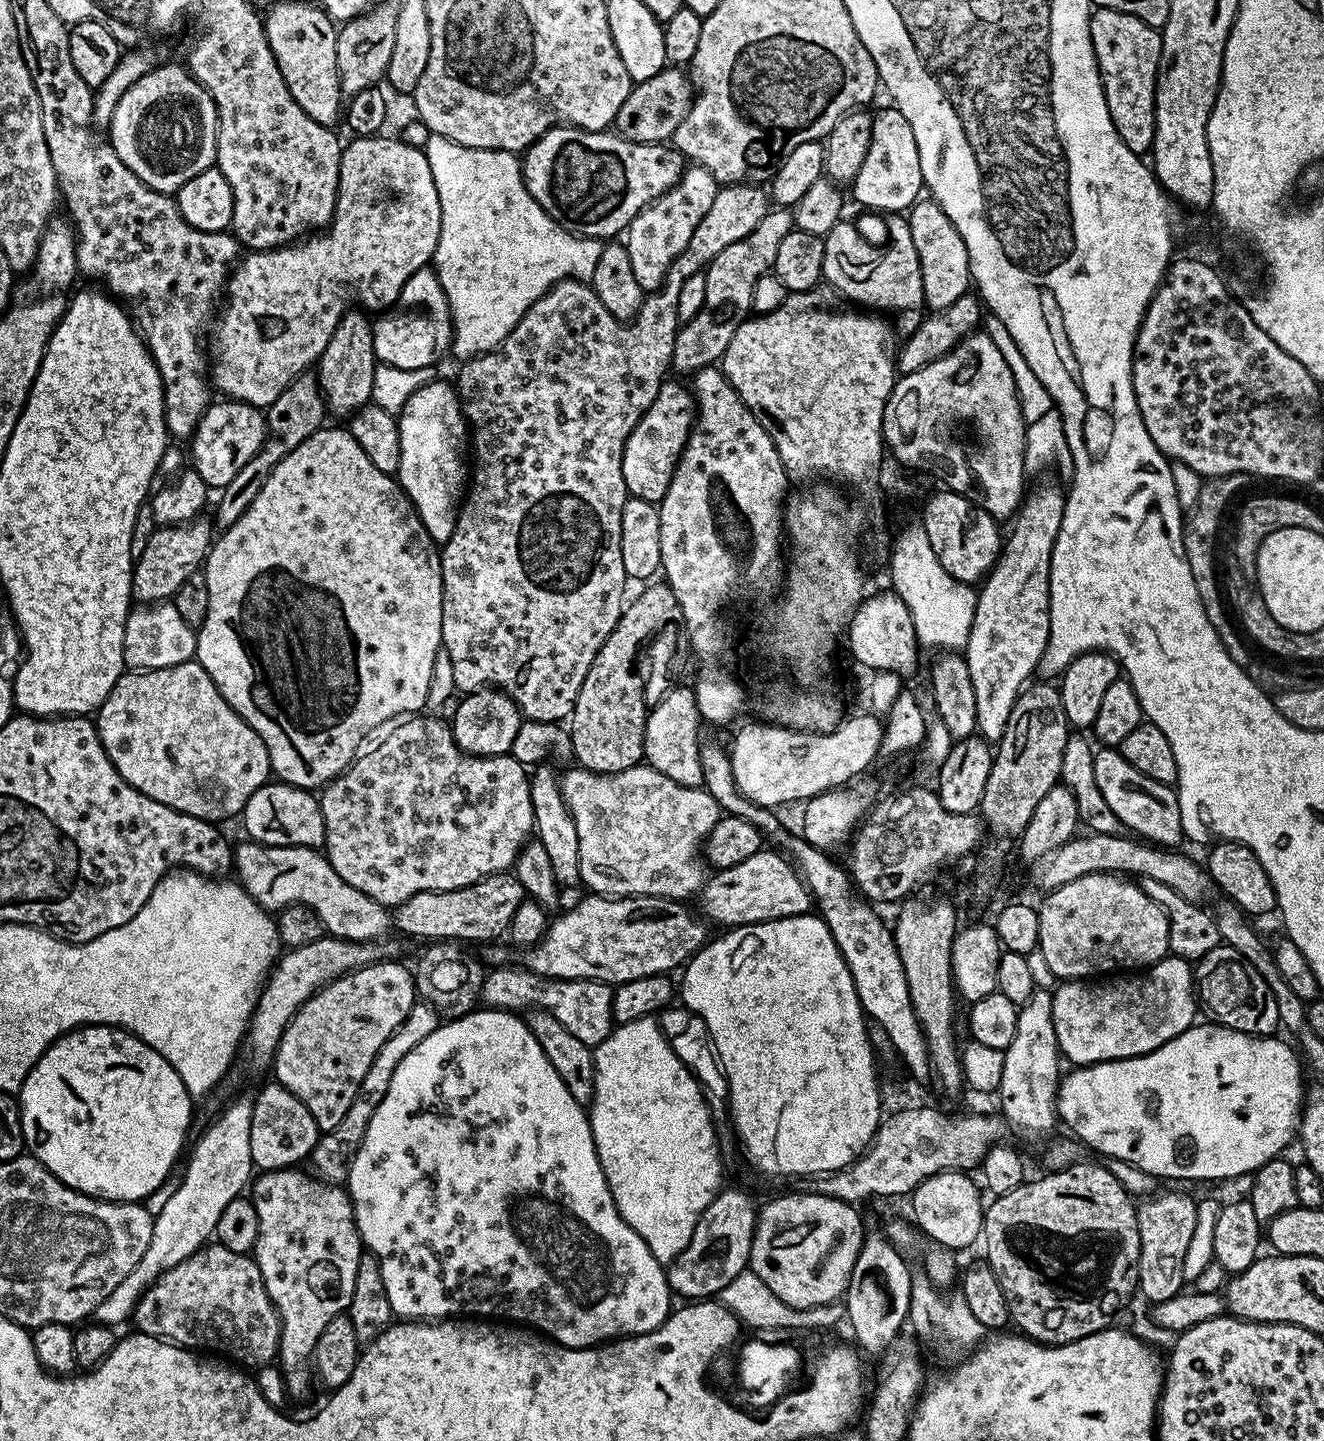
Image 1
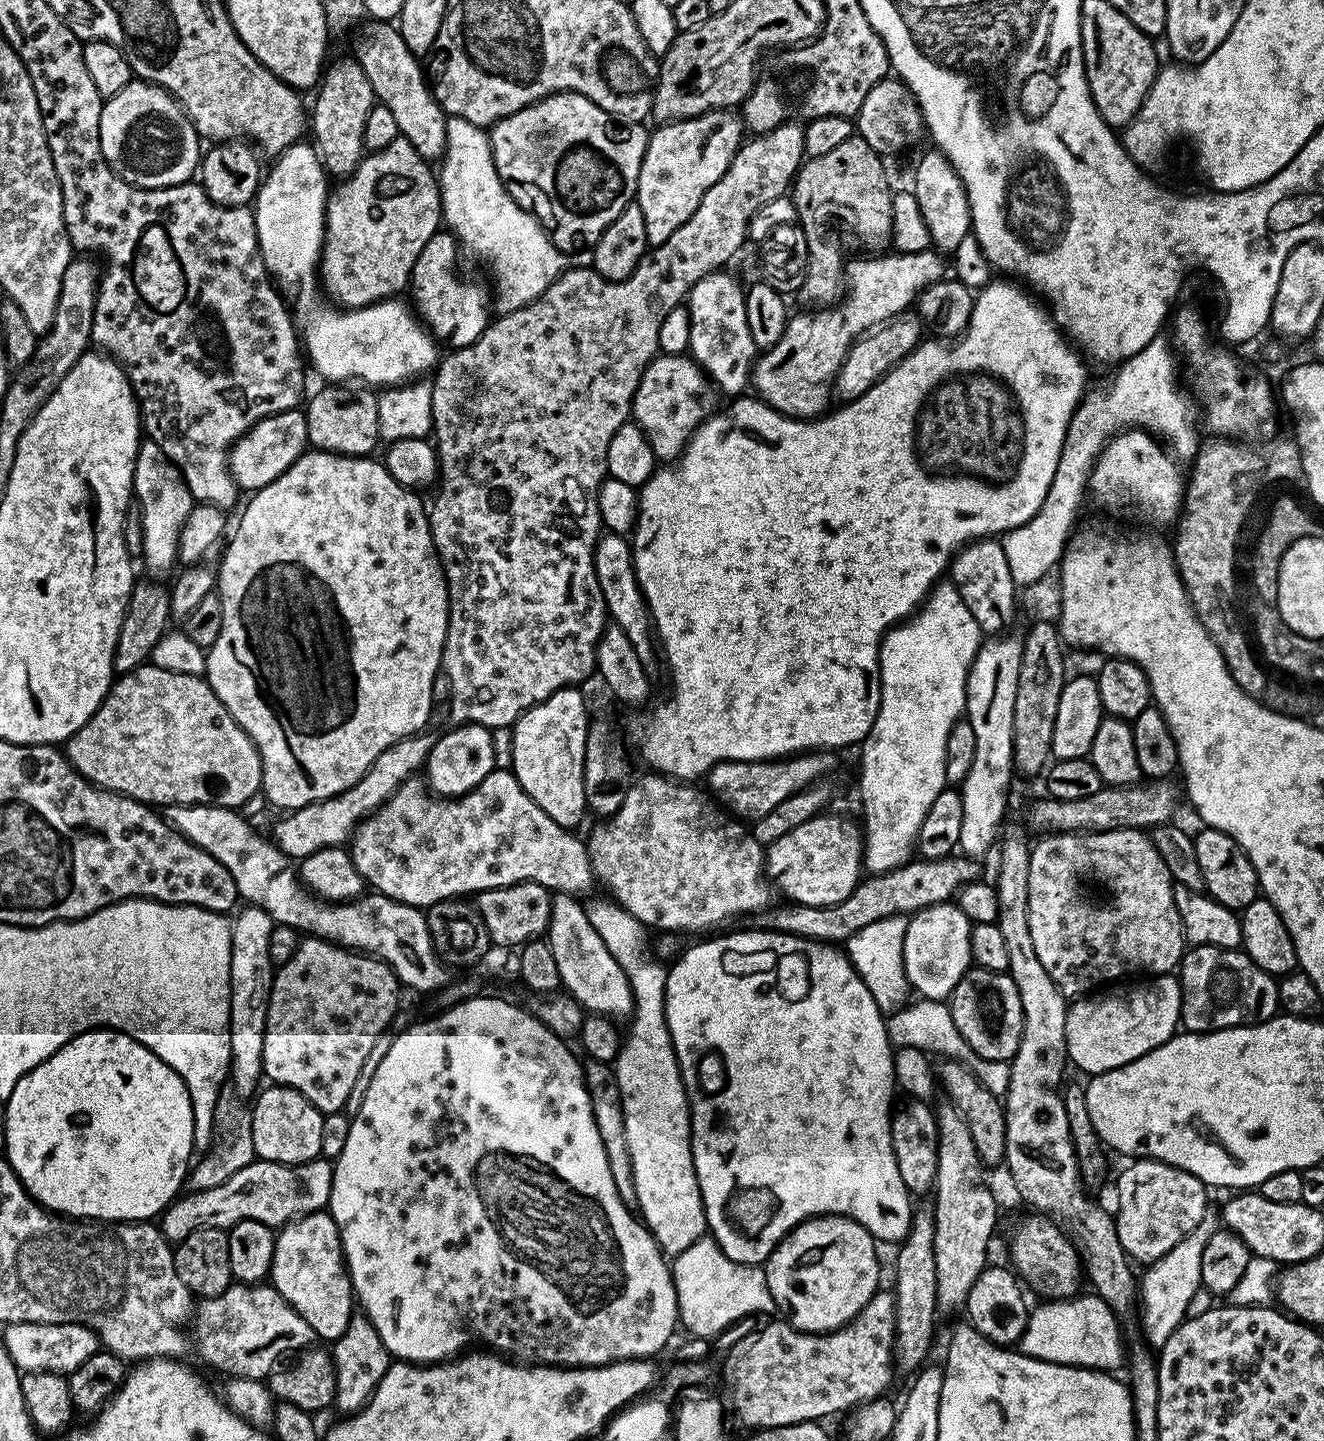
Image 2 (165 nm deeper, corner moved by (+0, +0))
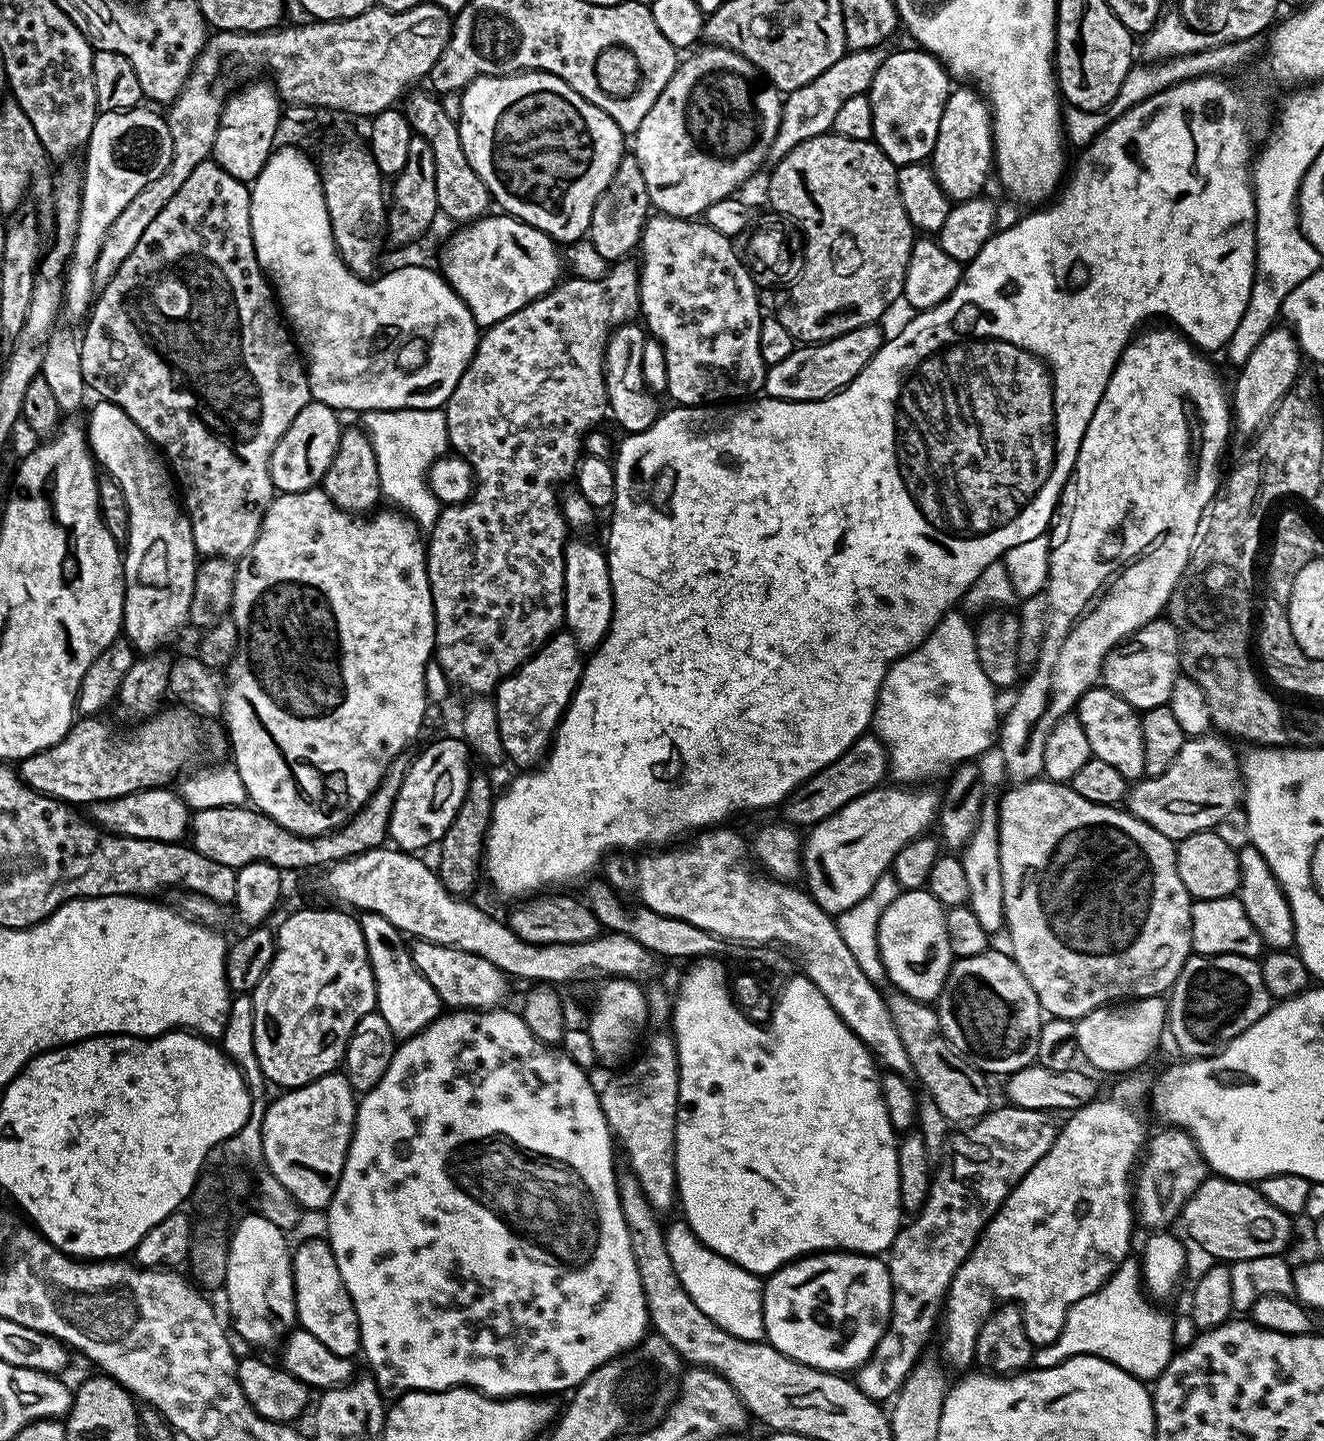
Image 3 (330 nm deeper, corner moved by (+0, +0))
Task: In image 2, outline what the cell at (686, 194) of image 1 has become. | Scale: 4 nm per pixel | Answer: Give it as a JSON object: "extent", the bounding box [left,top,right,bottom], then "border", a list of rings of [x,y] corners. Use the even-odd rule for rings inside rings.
{"extent":[634,114,738,247],"border":[[[707,114],[699,119],[661,123],[657,132],[649,135],[648,149],[639,168],[634,202],[642,212],[646,243],[651,247],[666,242],[690,218],[706,190],[720,180],[732,160],[738,139],[732,132],[712,136],[712,118]]]}

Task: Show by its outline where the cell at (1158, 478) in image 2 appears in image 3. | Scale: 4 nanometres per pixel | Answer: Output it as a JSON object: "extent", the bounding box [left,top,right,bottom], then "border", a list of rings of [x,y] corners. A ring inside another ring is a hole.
{"extent":[998,327,1230,782],"border":[[[1175,327],[1152,328],[1149,332],[1141,331],[1133,335],[1128,347],[1120,355],[1120,361],[1114,366],[1110,374],[1110,382],[1106,382],[1106,390],[1086,426],[1086,434],[1080,443],[1076,467],[1072,470],[1070,483],[1066,489],[1066,503],[1062,508],[1062,515],[1051,525],[1049,550],[1049,576],[1047,594],[1050,598],[1052,614],[1048,618],[1048,633],[1044,645],[1040,648],[1040,657],[1031,669],[1032,677],[1025,679],[1015,693],[1016,701],[1012,709],[1002,716],[1002,723],[998,733],[998,752],[1004,759],[1004,768],[1012,782],[1035,780],[1043,773],[1046,762],[1046,738],[1050,738],[1050,730],[1058,726],[1063,716],[1069,715],[1079,705],[1080,700],[1101,679],[1104,660],[1117,644],[1128,639],[1132,633],[1137,632],[1144,624],[1157,619],[1167,609],[1168,600],[1172,597],[1176,583],[1184,573],[1188,559],[1192,553],[1194,530],[1198,530],[1198,522],[1218,491],[1218,476],[1216,480],[1216,467],[1220,464],[1220,455],[1224,452],[1224,443],[1228,440],[1230,432],[1230,396],[1226,391],[1226,384],[1220,381],[1216,368],[1211,364],[1207,355],[1201,354],[1196,345],[1181,334]]]}

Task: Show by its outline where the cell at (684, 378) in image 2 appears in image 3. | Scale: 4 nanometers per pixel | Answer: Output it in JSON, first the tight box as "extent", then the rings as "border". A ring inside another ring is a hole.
{"extent":[604,322,662,433],"border":[[[625,322],[609,335],[608,346],[604,353],[604,381],[608,391],[608,410],[611,419],[616,419],[624,427],[625,433],[646,430],[662,411],[661,405],[656,405],[657,397],[649,392],[642,378],[643,345],[641,325],[636,322]]]}

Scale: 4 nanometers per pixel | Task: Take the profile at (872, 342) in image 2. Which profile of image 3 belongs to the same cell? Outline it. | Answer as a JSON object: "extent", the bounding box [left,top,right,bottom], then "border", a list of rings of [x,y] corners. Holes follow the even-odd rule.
{"extent":[763,324,886,400],"border":[[[863,324],[833,340],[821,340],[818,344],[805,343],[793,347],[782,362],[767,365],[764,373],[763,395],[770,400],[821,400],[841,392],[848,383],[878,354],[886,336],[879,332],[876,324]]]}

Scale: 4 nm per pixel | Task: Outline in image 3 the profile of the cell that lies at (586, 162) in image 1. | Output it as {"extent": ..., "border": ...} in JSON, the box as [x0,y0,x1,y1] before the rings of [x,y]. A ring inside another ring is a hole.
{"extent":[458,72,626,246],"border":[[[515,72],[513,76],[479,76],[462,89],[460,96],[461,114],[458,121],[460,145],[462,150],[466,150],[466,158],[470,162],[470,166],[474,166],[478,178],[482,178],[482,182],[486,182],[489,197],[495,203],[497,200],[504,207],[501,209],[507,215],[542,230],[551,240],[557,241],[561,245],[568,246],[575,241],[585,239],[588,235],[595,203],[602,198],[603,192],[610,186],[611,179],[618,170],[619,162],[626,153],[626,147],[624,147],[626,134],[616,125],[614,118],[610,118],[610,114],[598,110],[598,106],[586,102],[586,98],[582,98],[582,94],[578,94],[566,82],[562,82],[562,78],[549,72]]]}

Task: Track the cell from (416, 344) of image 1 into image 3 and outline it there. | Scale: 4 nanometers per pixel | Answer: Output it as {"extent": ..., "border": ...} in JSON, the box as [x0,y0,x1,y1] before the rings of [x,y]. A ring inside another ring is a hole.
{"extent":[438,215,562,326],"border":[[[492,215],[457,227],[438,263],[444,280],[460,295],[480,326],[502,322],[502,318],[546,295],[562,280],[562,252],[557,241],[518,218]]]}

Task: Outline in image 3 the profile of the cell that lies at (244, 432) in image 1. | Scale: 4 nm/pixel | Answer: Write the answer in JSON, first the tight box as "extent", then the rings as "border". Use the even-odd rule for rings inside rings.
{"extent":[268,400,342,493],"border":[[[317,400],[298,410],[298,418],[290,422],[286,434],[282,434],[278,446],[274,446],[274,454],[270,454],[268,469],[277,493],[310,490],[323,481],[326,470],[330,470],[330,462],[334,462],[334,450],[338,450],[342,431],[339,418],[337,409]]]}

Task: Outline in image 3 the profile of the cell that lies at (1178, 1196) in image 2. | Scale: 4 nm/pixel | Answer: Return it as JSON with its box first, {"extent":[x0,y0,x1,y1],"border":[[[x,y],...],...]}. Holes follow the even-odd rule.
{"extent":[1134,1127,1210,1230],"border":[[[1161,1127],[1156,1137],[1149,1139],[1146,1151],[1134,1172],[1134,1212],[1148,1230],[1164,1230],[1183,1213],[1188,1199],[1208,1179],[1210,1169],[1198,1150],[1196,1139],[1183,1128]]]}

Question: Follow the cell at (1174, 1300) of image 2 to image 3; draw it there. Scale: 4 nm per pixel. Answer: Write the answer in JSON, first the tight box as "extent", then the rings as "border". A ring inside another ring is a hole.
{"extent":[1034,1259,1174,1382],"border":[[[1135,1259],[1124,1260],[1112,1272],[1112,1276],[1096,1292],[1074,1302],[1066,1314],[1062,1334],[1054,1342],[1037,1347],[1034,1352],[1034,1364],[1038,1368],[1053,1368],[1071,1356],[1097,1356],[1135,1376],[1138,1380],[1155,1382],[1166,1370],[1174,1355],[1172,1348],[1172,1320],[1146,1295],[1142,1287],[1141,1265]]]}

